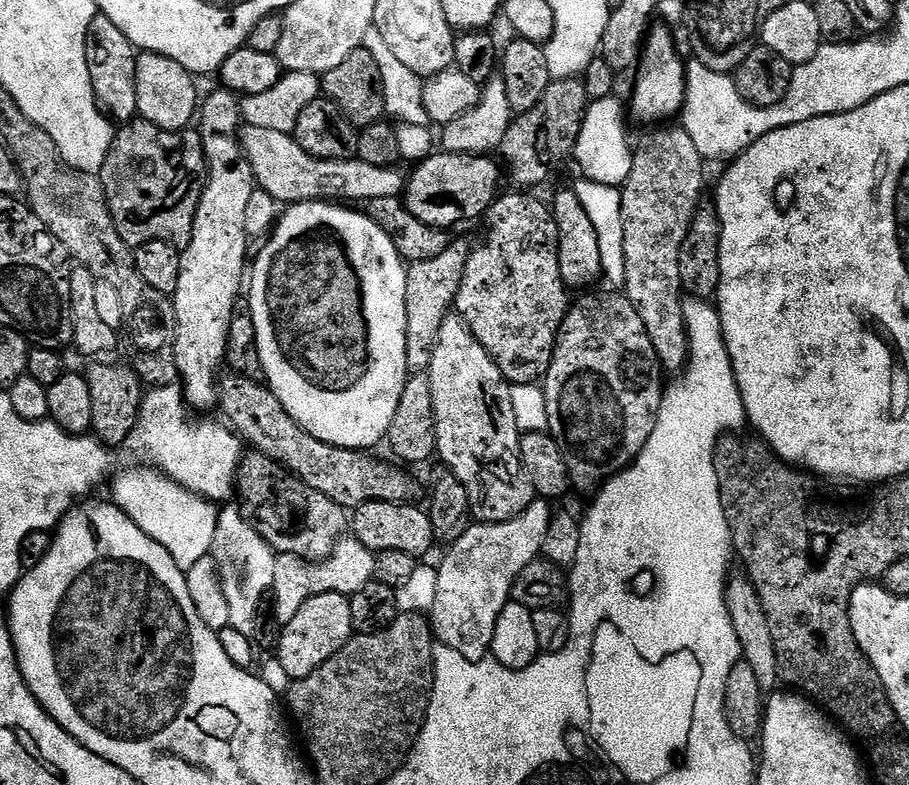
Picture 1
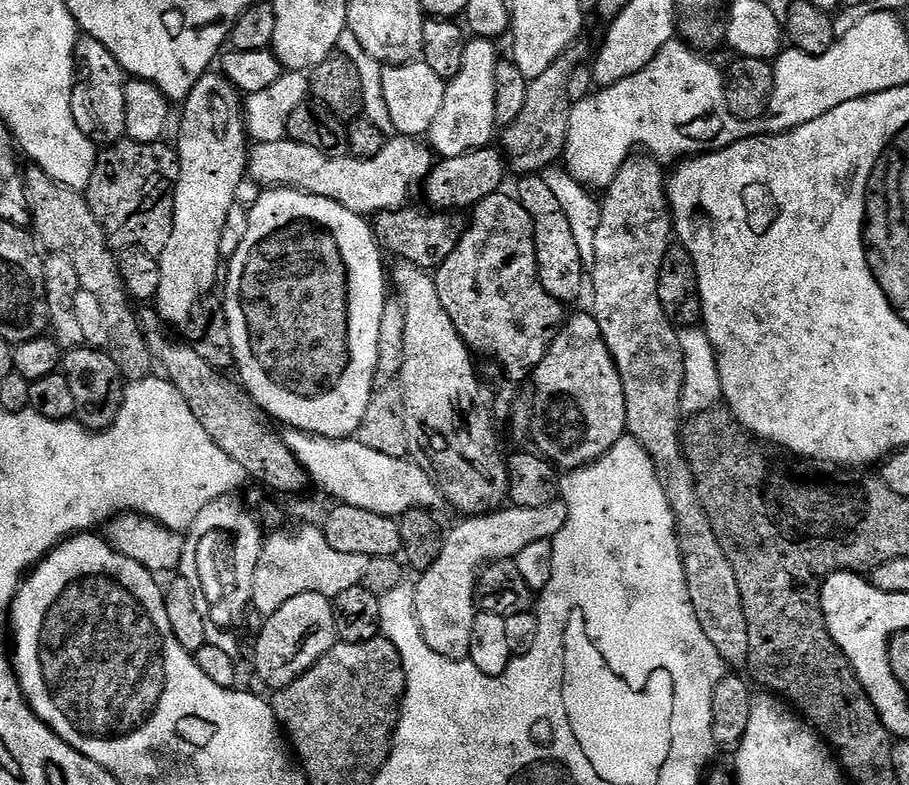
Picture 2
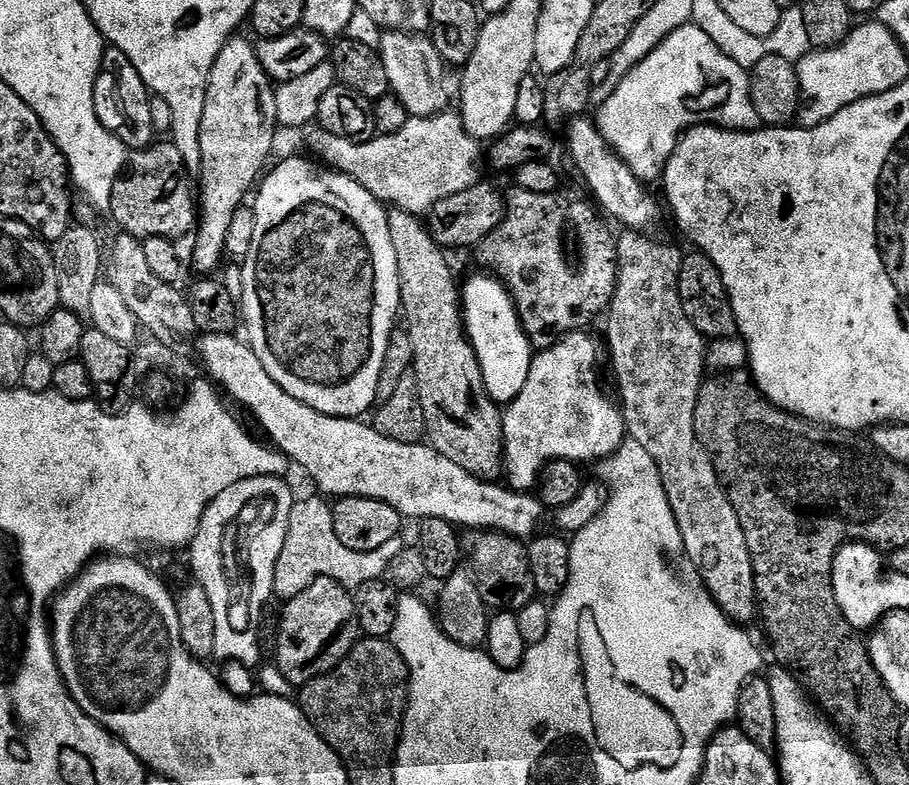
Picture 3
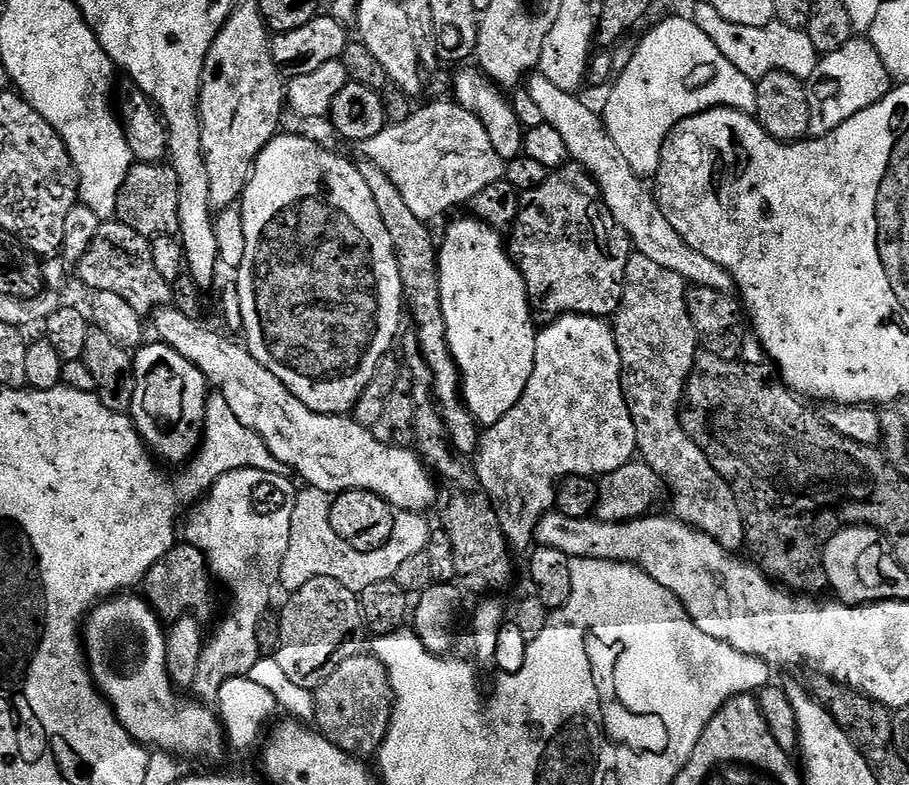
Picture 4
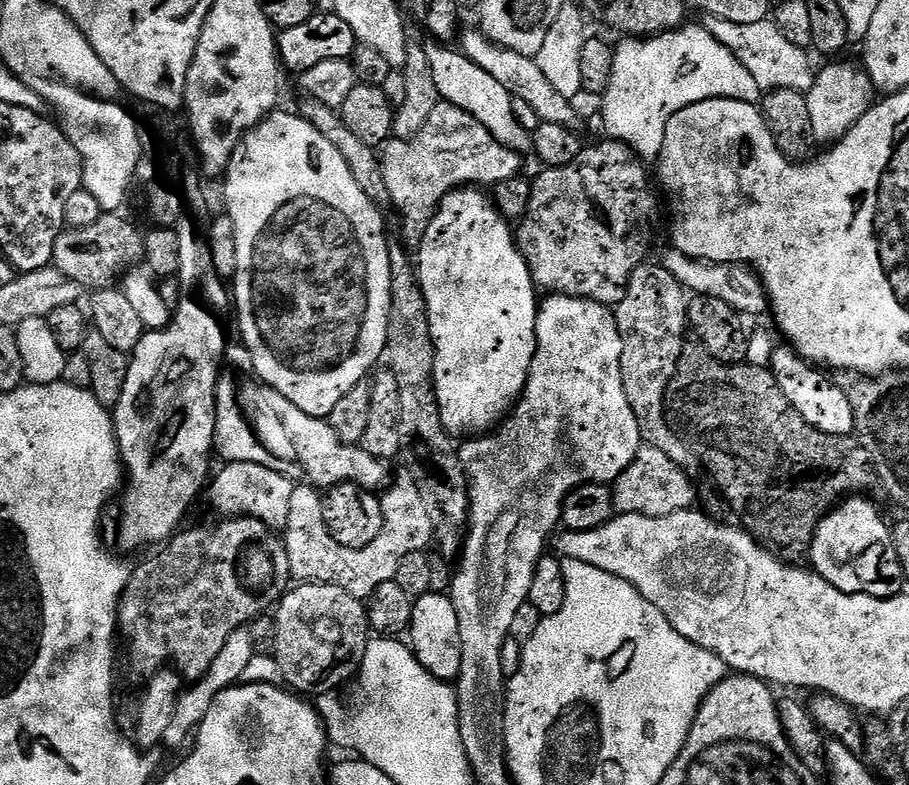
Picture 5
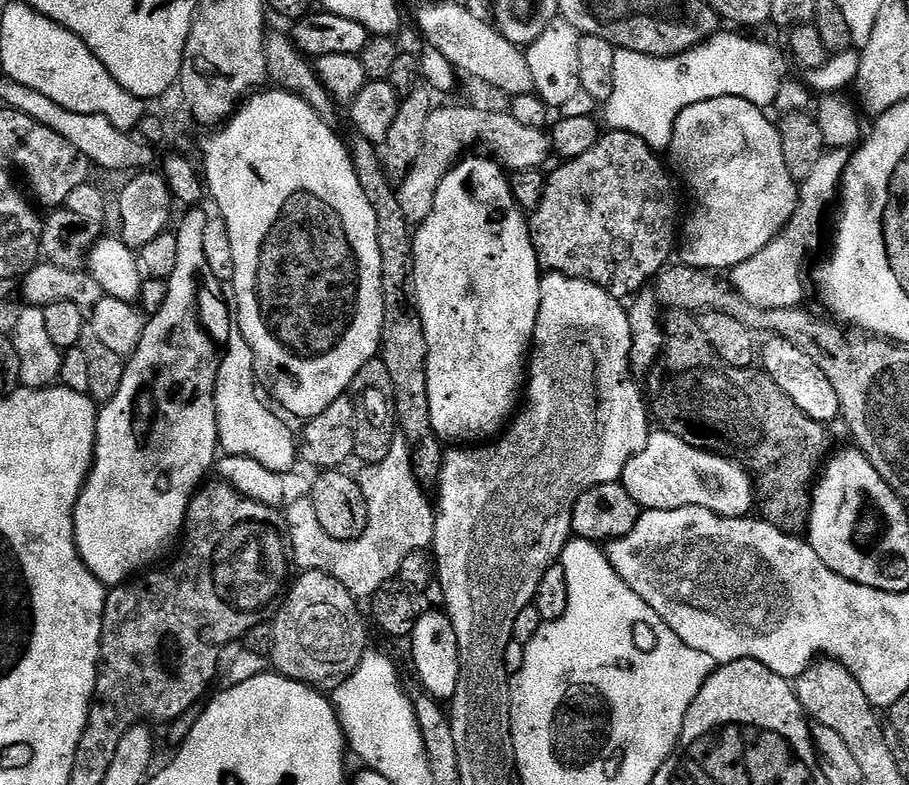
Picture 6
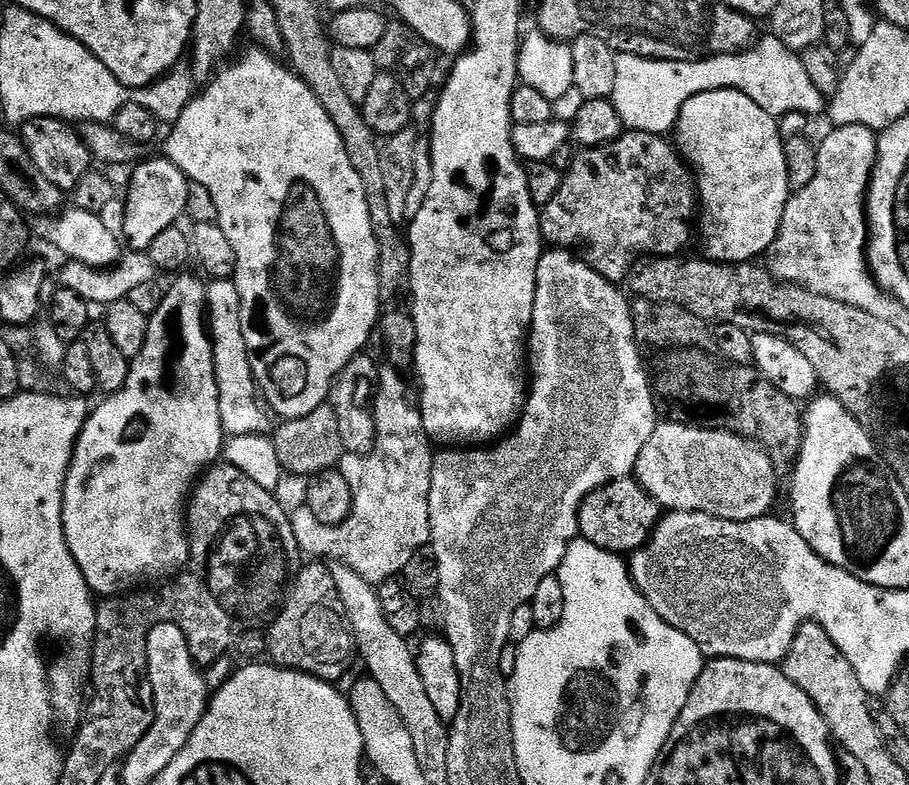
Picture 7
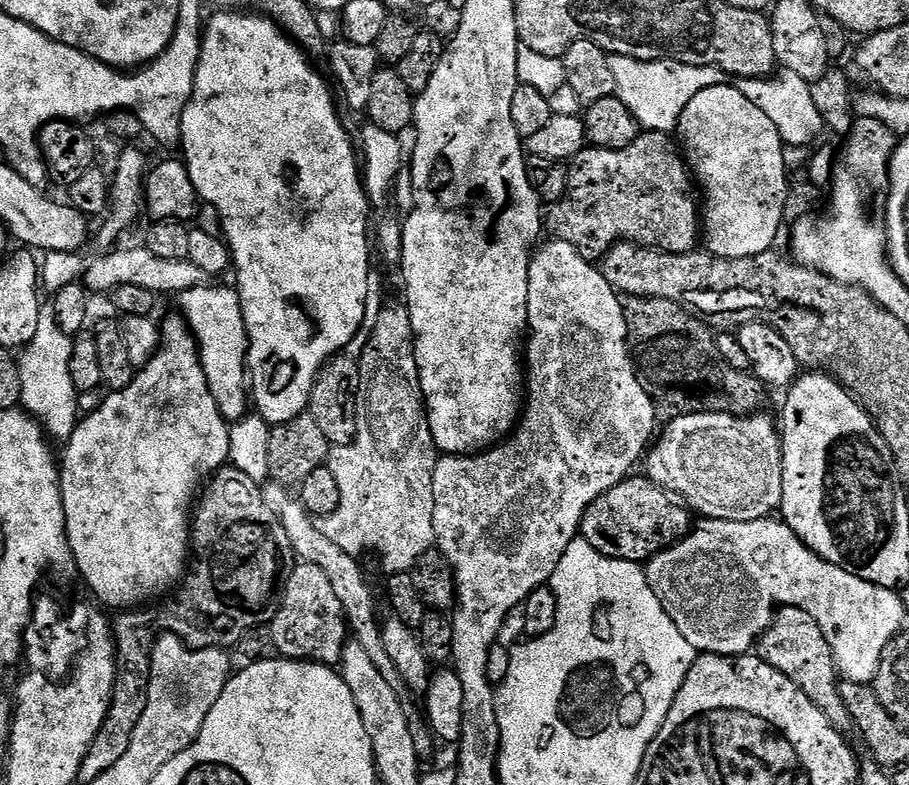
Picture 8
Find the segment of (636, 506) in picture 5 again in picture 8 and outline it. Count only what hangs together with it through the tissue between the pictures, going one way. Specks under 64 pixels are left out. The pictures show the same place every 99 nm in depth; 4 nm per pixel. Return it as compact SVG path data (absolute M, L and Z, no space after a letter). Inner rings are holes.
M695 412L689 416L677 416L675 420L667 425L668 433L655 441L654 447L647 453L648 469L646 475L649 480L671 492L679 498L693 513L709 520L729 520L730 522L754 522L755 520L767 520L779 509L782 502L782 466L784 465L784 445L781 433L772 425L772 420L765 414L753 414L747 416L732 416L728 412Z

